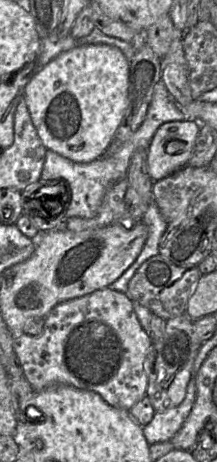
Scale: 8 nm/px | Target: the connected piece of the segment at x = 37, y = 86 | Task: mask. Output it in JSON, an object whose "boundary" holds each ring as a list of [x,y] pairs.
{"boundary":[[[91,44],[62,52],[44,66],[38,66],[23,88],[37,134],[47,150],[76,163],[90,163],[108,148],[127,106],[130,63],[122,51],[107,44]]]}

